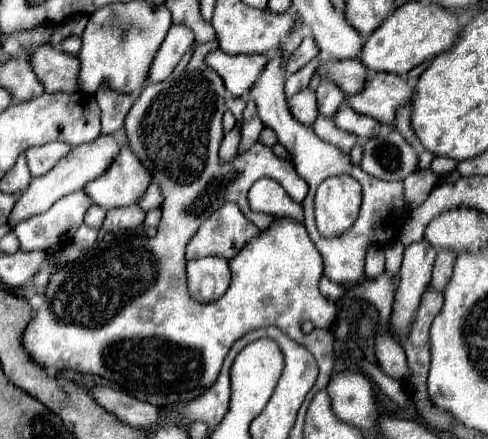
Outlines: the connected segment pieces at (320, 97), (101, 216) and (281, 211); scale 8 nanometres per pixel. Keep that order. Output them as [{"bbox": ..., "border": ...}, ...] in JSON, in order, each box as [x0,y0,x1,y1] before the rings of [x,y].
[{"bbox":[317,82,345,118],"border":[[[321,82],[317,88],[317,106],[319,106],[319,114],[333,118],[337,114],[337,110],[341,108],[345,100],[345,94],[341,94],[341,90],[337,90],[331,82]]]},{"bbox":[85,204,105,230],"border":[[[95,204],[89,208],[89,214],[85,214],[85,224],[87,224],[89,228],[99,230],[99,228],[103,226],[103,220],[105,220],[105,210],[101,210],[101,208],[95,206]]]},{"bbox":[249,178,303,220],"border":[[[261,178],[251,186],[249,204],[251,204],[251,210],[255,212],[303,220],[303,206],[293,202],[285,194],[285,190],[281,190],[281,186],[271,178]]]}]

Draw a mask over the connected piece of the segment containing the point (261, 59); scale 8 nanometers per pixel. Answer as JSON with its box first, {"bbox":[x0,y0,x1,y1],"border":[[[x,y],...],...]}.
{"bbox":[207,50,269,98],"border":[[[215,50],[207,56],[207,66],[211,66],[225,82],[225,88],[233,98],[247,98],[257,78],[261,76],[269,56],[253,54],[253,56],[229,56],[221,50]]]}

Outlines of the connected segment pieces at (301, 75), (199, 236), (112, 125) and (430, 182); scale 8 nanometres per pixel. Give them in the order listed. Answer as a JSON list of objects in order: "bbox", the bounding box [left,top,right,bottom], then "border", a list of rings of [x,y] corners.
[{"bbox":[285,58,319,98],"border":[[[313,58],[307,66],[303,66],[299,72],[295,72],[295,74],[291,74],[287,78],[287,82],[285,82],[285,94],[287,94],[287,98],[295,96],[297,92],[301,92],[301,90],[305,90],[309,86],[311,76],[313,76],[313,72],[317,68],[317,62],[319,62],[319,58]]]},{"bbox":[187,204,259,260],"border":[[[223,204],[213,212],[187,244],[187,260],[219,256],[231,260],[259,230],[241,214],[237,204]]]},{"bbox":[95,90,133,134],"border":[[[99,90],[95,96],[101,108],[101,126],[103,134],[113,134],[123,128],[123,120],[133,104],[133,98],[127,94],[113,94],[113,90]]]},{"bbox":[403,170,439,208],"border":[[[417,170],[417,172],[413,172],[413,176],[405,178],[405,182],[403,182],[403,186],[405,186],[405,202],[411,208],[421,206],[437,184],[439,184],[439,176],[433,170]]]}]

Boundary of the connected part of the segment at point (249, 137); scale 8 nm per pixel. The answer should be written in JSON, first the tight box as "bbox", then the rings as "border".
{"bbox":[237,117,264,153],"border":[[[253,117],[251,120],[244,121],[241,131],[241,140],[237,153],[243,153],[247,148],[254,144],[264,128],[259,117]]]}

